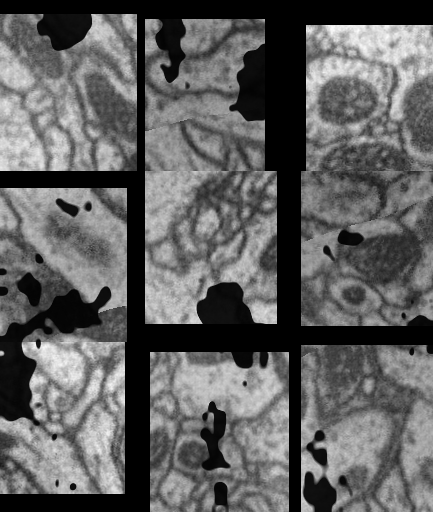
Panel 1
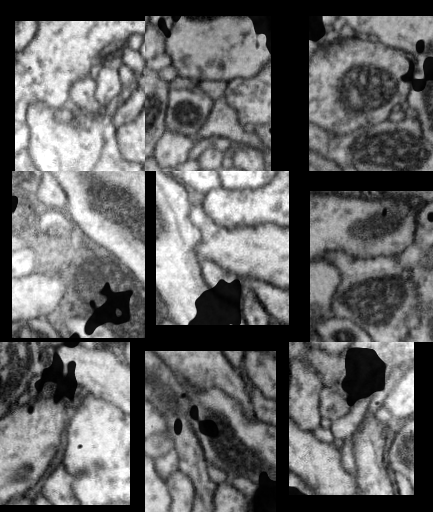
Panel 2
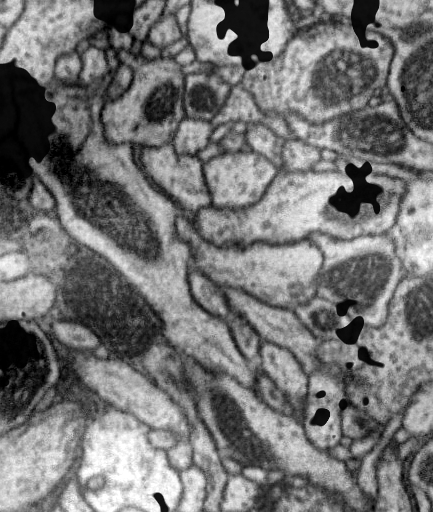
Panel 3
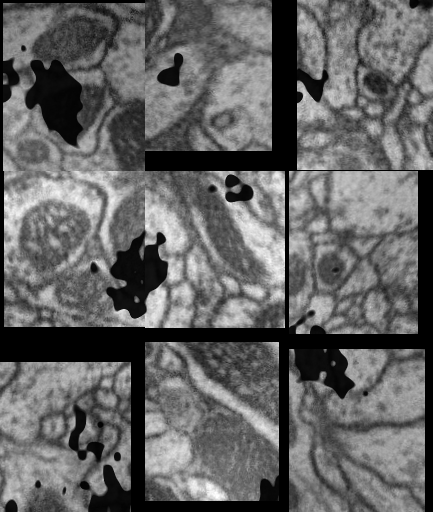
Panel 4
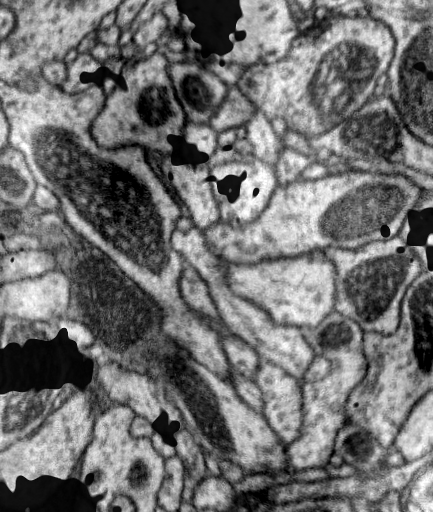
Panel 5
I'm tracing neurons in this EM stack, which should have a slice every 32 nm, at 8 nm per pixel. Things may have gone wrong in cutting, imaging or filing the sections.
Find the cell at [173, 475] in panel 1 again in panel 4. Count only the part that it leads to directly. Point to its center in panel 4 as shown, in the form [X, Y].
[320, 308]

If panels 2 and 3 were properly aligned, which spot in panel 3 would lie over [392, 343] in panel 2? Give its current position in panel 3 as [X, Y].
[411, 361]

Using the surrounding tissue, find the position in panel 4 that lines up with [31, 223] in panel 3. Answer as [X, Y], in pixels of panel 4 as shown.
[159, 383]

